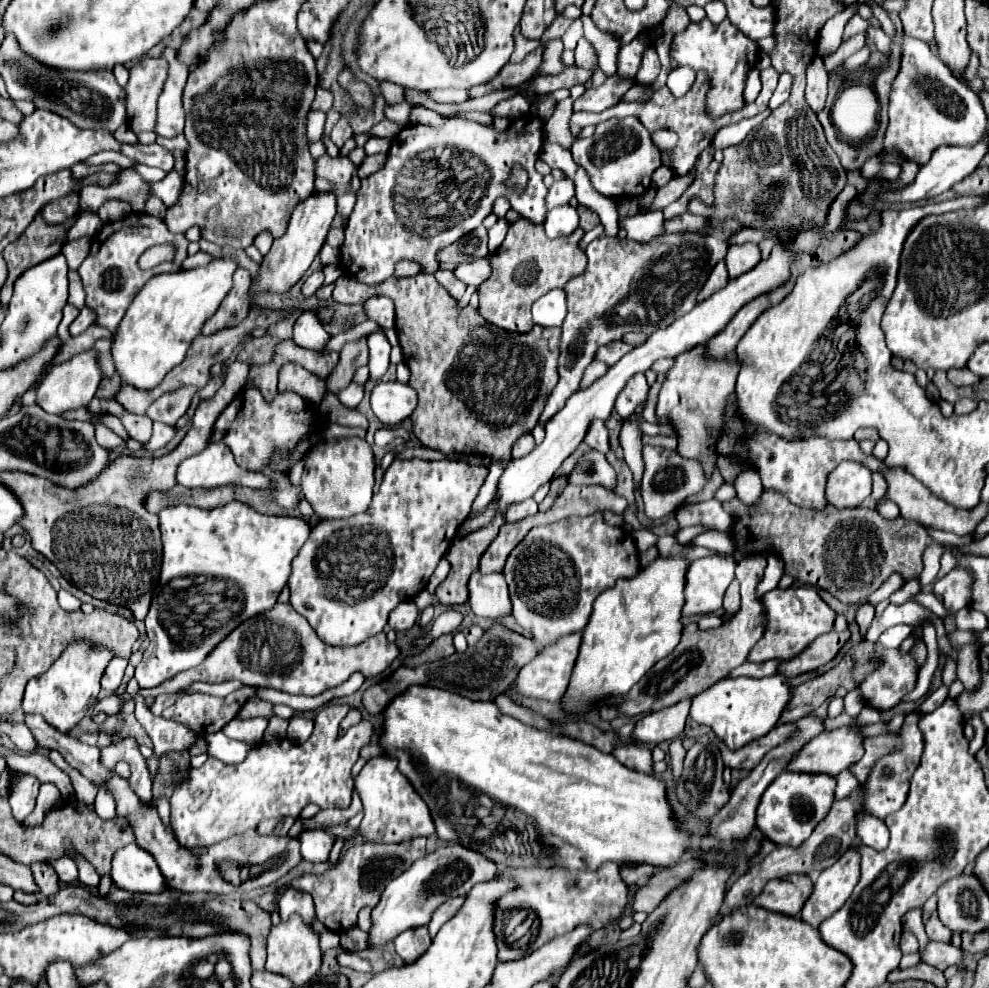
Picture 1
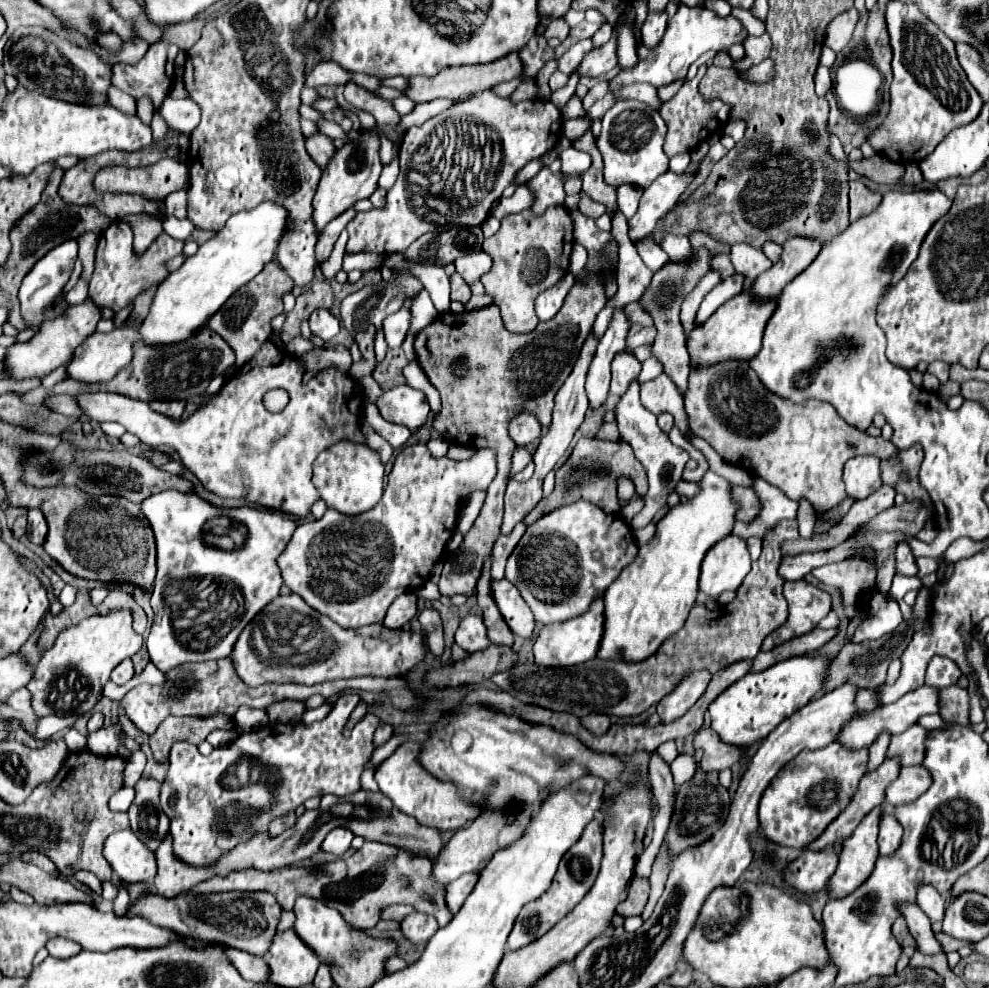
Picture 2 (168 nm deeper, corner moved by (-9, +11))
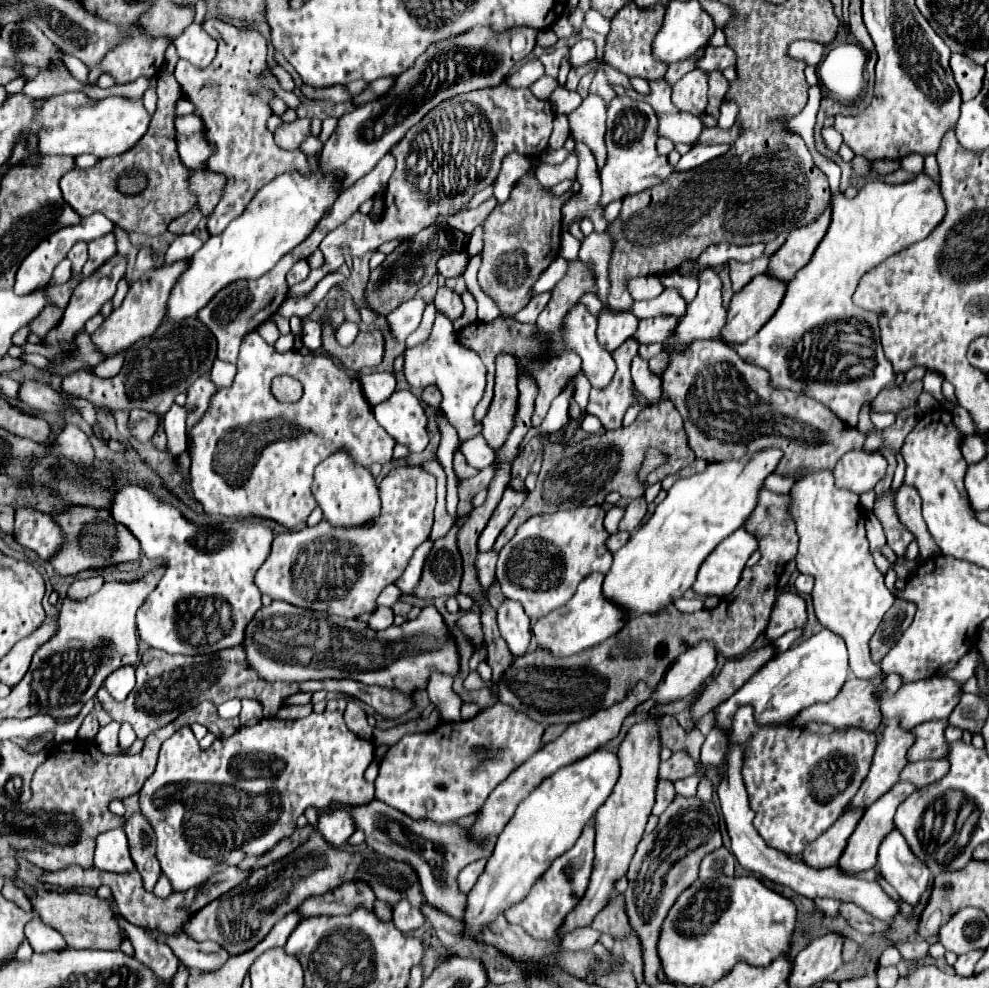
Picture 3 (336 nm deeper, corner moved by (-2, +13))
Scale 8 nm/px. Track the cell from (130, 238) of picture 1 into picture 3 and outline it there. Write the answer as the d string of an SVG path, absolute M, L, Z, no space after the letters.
M114 233L102 235L100 239L94 239L88 243L88 261L84 265L84 275L94 275L98 267L102 267L108 259L116 255L116 237Z

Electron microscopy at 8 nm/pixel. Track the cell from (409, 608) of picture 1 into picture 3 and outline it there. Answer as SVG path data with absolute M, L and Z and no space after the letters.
M378 607L378 609L370 615L370 621L368 621L368 625L370 625L374 631L388 629L392 623L394 623L394 611L392 611L390 607Z

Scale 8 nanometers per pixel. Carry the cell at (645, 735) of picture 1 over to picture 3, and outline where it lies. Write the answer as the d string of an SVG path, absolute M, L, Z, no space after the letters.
M700 641L682 653L666 671L654 691L656 705L668 705L692 695L714 671L716 651L710 641Z

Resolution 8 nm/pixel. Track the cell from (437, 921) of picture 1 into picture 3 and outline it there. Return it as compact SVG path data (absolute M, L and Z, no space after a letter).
M478 859L460 871L460 875L458 875L458 891L460 893L466 895L472 889L472 883L476 883L476 875L480 875L480 871L484 869L484 863L486 863L486 859Z

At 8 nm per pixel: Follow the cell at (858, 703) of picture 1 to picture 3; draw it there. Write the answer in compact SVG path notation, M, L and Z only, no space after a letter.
M926 677L926 679L918 679L918 681L910 681L904 683L894 695L888 695L882 699L882 715L888 719L898 719L900 727L904 727L906 731L924 723L924 721L934 721L934 719L948 719L948 715L952 713L952 709L956 707L956 703L960 701L962 695L962 685L952 681L952 679L940 679L940 677Z

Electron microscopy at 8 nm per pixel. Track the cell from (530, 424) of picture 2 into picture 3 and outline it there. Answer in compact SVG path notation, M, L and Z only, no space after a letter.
M510 355L496 359L496 387L488 415L482 421L482 435L492 449L508 439L518 409L518 367Z

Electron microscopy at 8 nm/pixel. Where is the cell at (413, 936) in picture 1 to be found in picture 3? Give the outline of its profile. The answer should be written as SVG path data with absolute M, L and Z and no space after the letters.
M400 901L400 903L394 907L392 921L394 921L394 925L396 925L398 931L402 931L402 933L412 933L412 931L420 929L426 919L424 919L424 915L422 915L420 909L412 907L410 903Z

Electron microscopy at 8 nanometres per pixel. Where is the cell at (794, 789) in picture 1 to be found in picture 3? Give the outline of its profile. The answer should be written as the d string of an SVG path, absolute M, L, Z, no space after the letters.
M740 707L736 719L732 721L730 741L748 745L742 775L750 797L750 807L756 813L754 819L756 831L770 847L786 855L802 853L810 841L818 839L844 813L844 807L866 779L876 749L876 735L868 731L850 727L850 729L824 729L824 733L816 733L814 729L818 727L816 725L810 725L806 729L788 729L786 725L756 727L752 707Z

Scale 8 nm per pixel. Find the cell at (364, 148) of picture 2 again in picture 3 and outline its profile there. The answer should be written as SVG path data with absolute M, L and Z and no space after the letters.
M476 27L476 31L468 31L468 35L434 43L434 47L428 47L428 51L414 63L414 67L398 75L398 81L394 89L388 91L388 95L356 107L338 121L336 131L320 151L320 171L324 171L324 175L342 171L342 191L348 189L352 183L368 175L392 149L400 135L404 135L408 127L416 125L430 109L460 93L500 85L504 77L534 49L536 33L538 31L532 27L514 27L504 35L496 35L486 27Z

